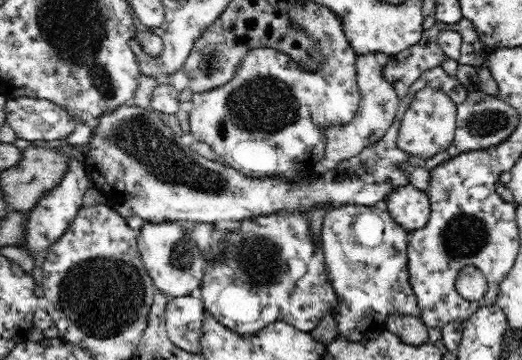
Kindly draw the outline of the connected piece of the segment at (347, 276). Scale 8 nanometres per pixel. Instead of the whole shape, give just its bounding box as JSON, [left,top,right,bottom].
[321,204,420,342]

